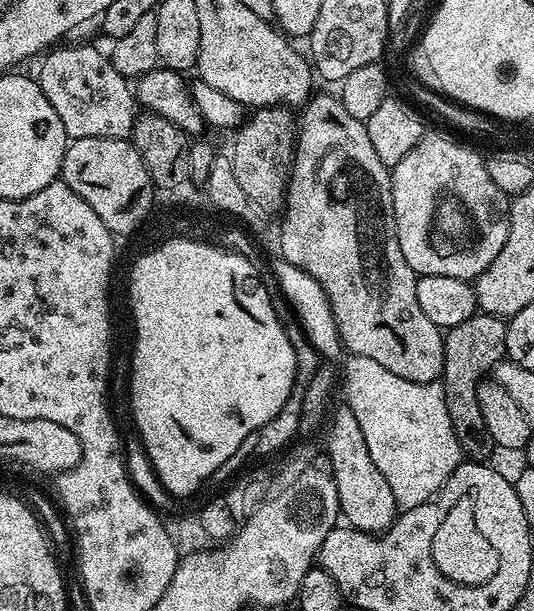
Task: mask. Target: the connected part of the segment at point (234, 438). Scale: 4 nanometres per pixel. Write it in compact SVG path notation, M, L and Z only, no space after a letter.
M174 236L162 240L155 249L142 252L141 258L133 265L129 273L129 301L133 304L133 325L137 328L137 342L131 354L131 372L127 377L127 397L131 402L131 421L135 426L147 455L166 493L174 498L189 497L201 484L212 479L216 471L232 457L242 452L245 440L256 429L270 423L271 419L283 411L284 404L293 391L298 380L298 362L291 339L277 317L273 306L273 293L263 281L259 269L252 265L250 258L236 253L230 248L222 248L208 240L194 240L191 237Z

